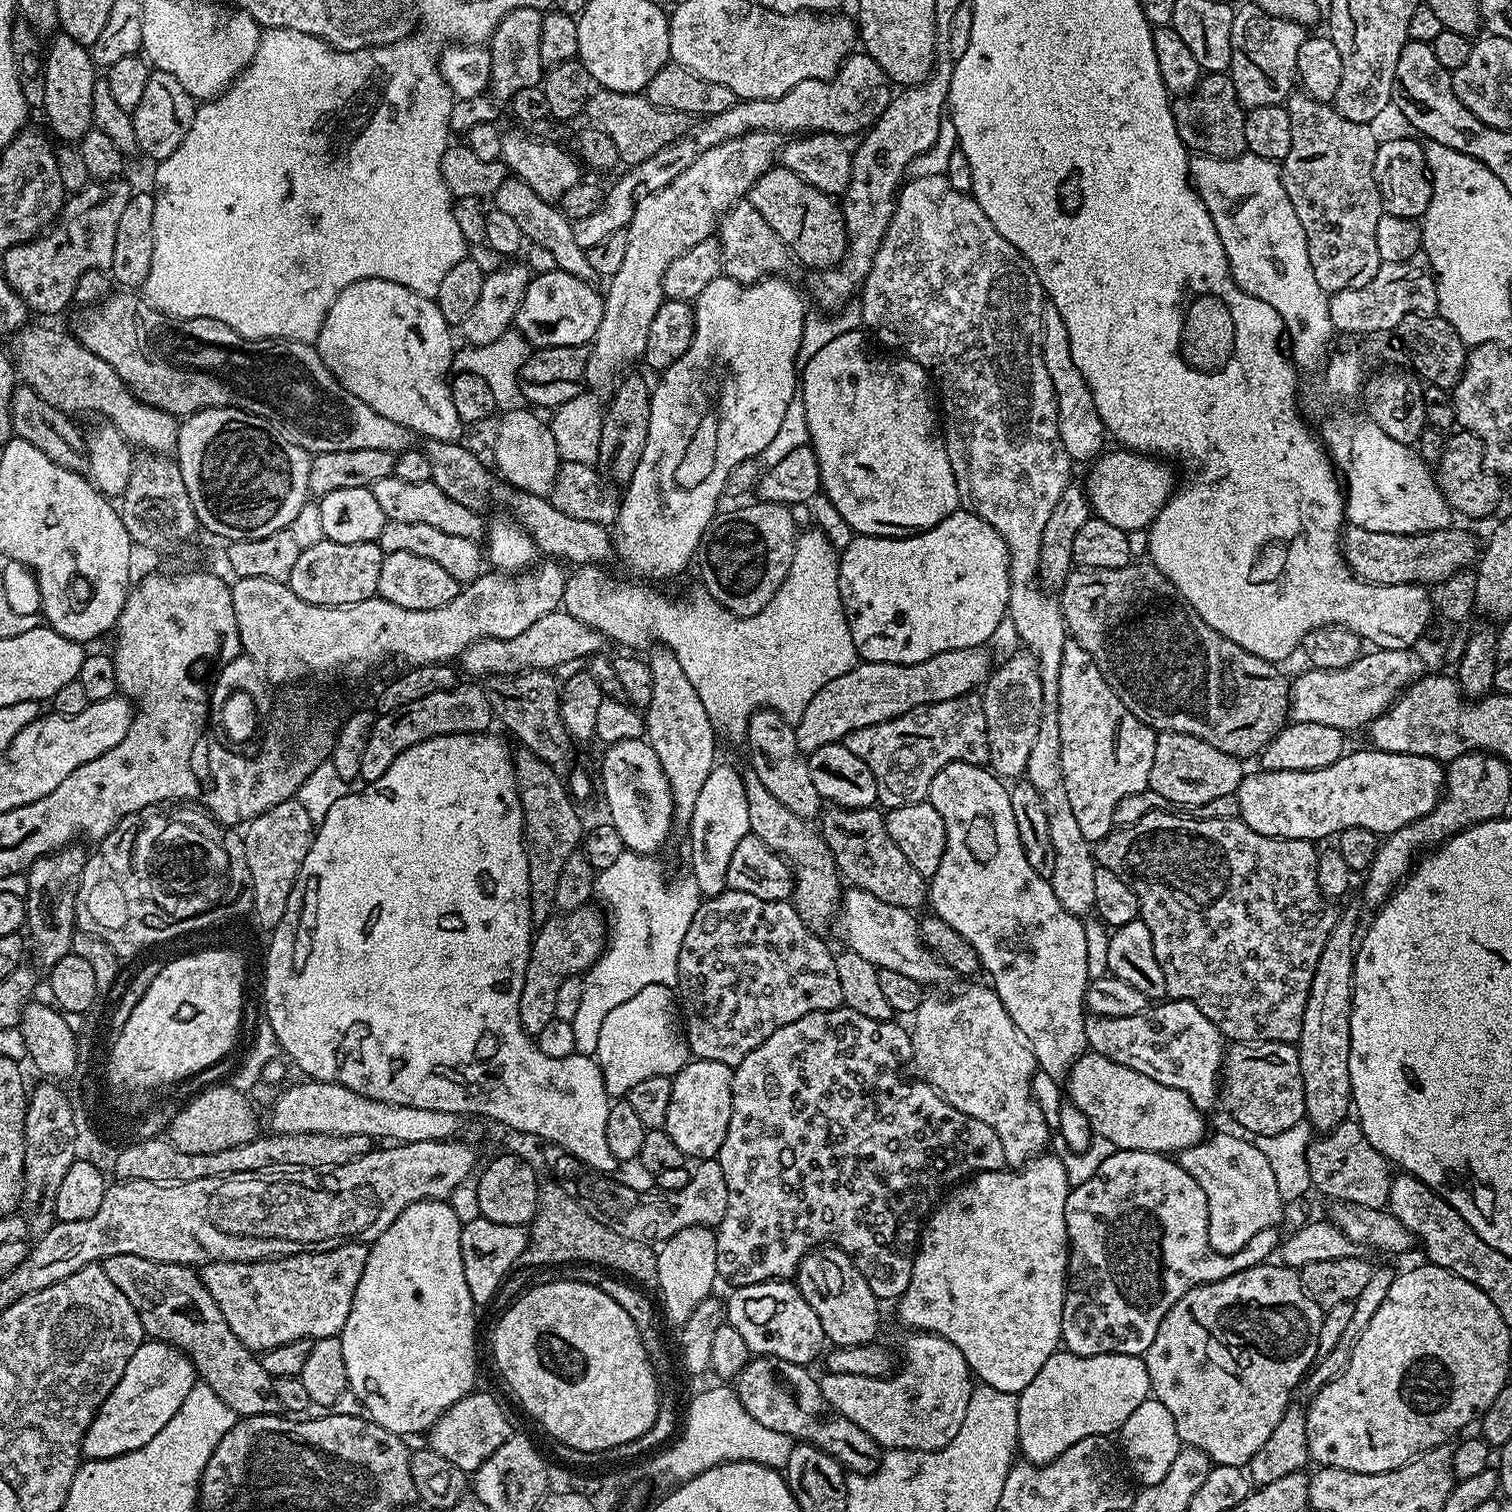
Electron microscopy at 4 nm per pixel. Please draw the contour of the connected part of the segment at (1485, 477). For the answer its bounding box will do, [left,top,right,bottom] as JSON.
[1434,431,1502,520]

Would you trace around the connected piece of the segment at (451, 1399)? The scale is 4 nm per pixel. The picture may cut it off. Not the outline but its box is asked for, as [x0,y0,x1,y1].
[340,1199,478,1438]

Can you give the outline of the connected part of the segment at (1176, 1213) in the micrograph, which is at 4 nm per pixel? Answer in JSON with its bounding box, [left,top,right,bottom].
[1060,1150,1282,1356]

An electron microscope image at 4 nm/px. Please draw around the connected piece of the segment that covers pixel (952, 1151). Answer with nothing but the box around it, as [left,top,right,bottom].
[715,1006,1005,1301]

